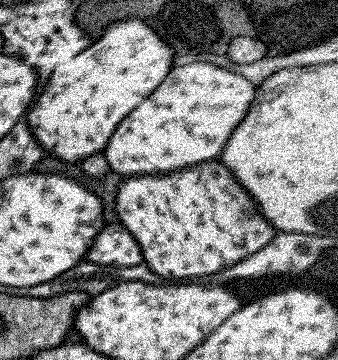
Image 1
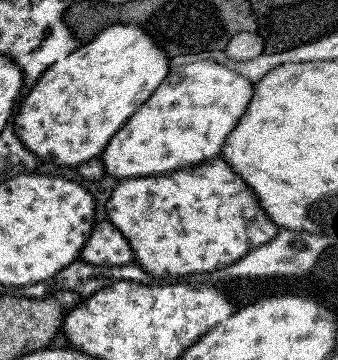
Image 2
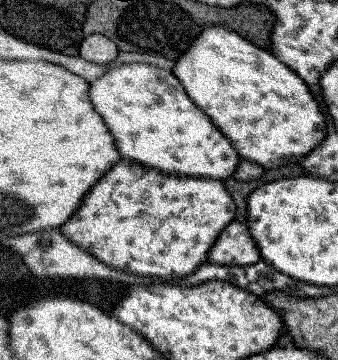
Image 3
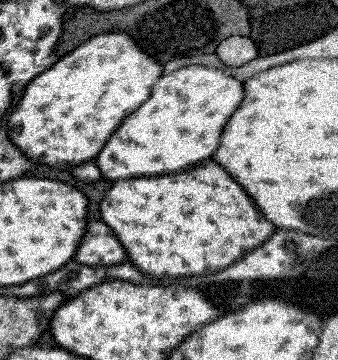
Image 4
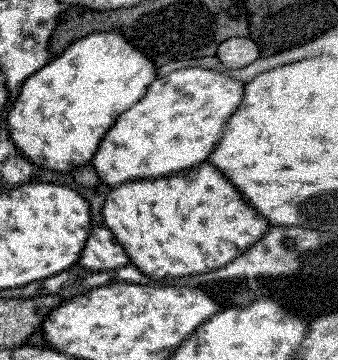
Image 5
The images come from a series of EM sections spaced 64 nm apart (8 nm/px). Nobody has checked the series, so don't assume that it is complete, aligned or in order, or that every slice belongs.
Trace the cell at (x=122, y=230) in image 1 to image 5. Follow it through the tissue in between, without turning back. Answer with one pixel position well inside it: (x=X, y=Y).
(x=103, y=253)

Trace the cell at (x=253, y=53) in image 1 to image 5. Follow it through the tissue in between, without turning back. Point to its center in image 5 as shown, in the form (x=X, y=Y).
(x=237, y=52)

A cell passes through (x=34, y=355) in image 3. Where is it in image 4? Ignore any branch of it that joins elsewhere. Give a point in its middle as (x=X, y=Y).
(x=246, y=353)

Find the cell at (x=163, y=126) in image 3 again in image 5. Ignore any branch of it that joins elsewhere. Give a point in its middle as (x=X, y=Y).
(x=177, y=127)

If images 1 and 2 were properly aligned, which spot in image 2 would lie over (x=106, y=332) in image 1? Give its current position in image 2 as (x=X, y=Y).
(x=105, y=335)

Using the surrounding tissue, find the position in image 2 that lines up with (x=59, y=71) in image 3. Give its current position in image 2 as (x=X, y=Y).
(x=278, y=71)

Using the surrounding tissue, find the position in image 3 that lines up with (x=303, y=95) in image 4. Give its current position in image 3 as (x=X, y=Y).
(x=34, y=95)

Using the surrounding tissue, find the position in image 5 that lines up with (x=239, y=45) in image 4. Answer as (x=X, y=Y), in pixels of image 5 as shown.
(x=243, y=45)

